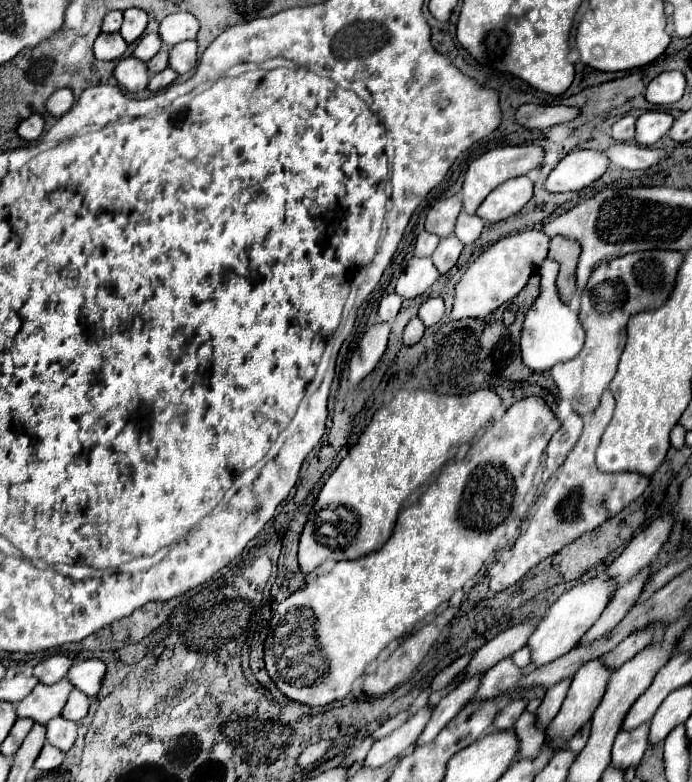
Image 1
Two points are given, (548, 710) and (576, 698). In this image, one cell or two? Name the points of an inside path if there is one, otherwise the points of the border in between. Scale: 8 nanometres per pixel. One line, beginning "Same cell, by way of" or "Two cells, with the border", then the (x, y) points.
Two cells, with the border (546, 728), (549, 726), (549, 723), (557, 716), (557, 713), (560, 711), (563, 701), (566, 699), (568, 690), (570, 689), (572, 678)

